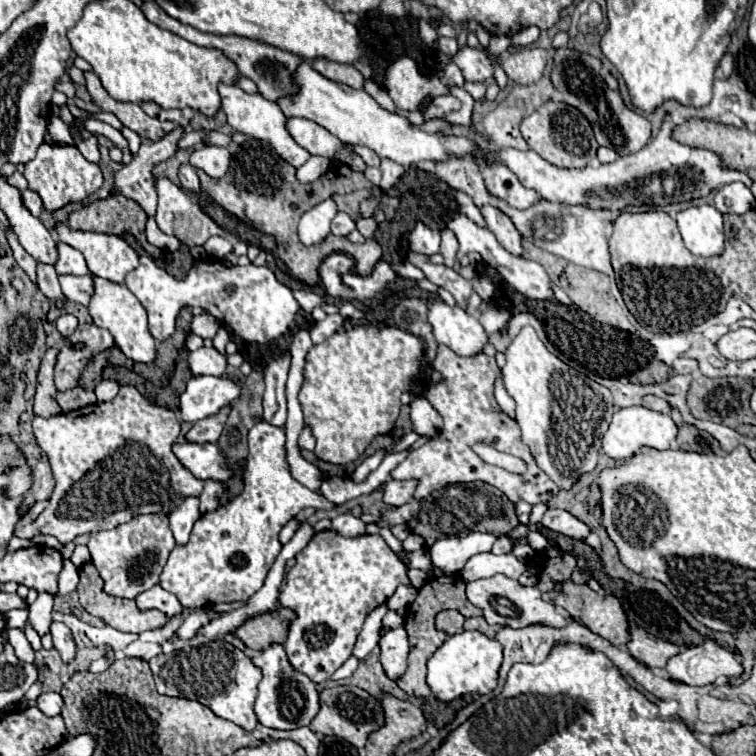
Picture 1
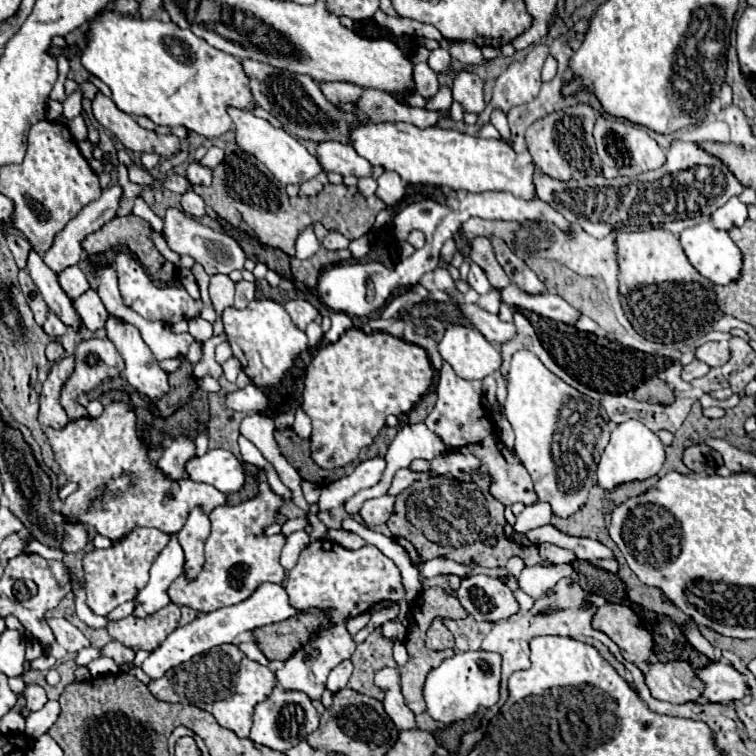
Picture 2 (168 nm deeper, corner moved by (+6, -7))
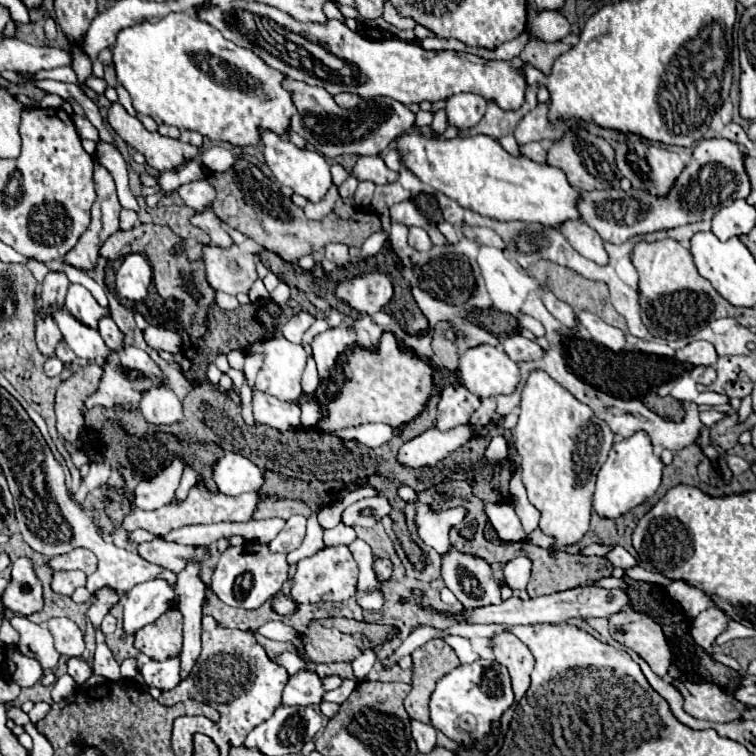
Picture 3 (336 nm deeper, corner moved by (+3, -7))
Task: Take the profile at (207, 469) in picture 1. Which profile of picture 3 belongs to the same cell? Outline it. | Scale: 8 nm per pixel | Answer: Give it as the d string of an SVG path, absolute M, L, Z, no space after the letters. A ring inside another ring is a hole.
M227 451L213 465L213 481L221 493L241 495L245 491L257 491L261 487L263 471L243 455Z

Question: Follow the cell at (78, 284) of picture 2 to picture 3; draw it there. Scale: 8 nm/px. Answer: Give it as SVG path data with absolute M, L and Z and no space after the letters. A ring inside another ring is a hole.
M71 283L69 291L67 291L67 299L65 299L67 309L71 309L73 317L79 317L79 321L83 321L85 325L97 327L99 317L109 315L109 309L103 309L95 297L91 295L89 289L85 289L79 283Z

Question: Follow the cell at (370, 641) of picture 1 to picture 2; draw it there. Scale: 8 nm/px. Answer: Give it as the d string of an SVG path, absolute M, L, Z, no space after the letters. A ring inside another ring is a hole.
M350 661L340 663L340 665L338 665L336 669L332 669L332 673L328 675L326 689L328 689L330 693L338 693L338 691L342 691L342 689L346 687L350 675L352 675L352 663L350 663Z

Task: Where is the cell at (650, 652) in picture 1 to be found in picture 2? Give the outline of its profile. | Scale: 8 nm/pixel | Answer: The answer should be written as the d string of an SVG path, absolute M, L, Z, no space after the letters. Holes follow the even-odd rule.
M686 661L650 663L650 669L646 671L646 685L654 699L674 705L698 703L704 693L704 681L698 679L696 671Z

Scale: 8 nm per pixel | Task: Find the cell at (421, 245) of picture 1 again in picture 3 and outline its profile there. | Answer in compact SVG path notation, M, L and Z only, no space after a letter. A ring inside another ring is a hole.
M409 227L409 245L417 251L429 251L433 247L431 237L423 227Z

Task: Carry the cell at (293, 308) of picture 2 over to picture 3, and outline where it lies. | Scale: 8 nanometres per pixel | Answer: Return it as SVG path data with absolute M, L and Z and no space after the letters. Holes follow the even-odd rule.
M299 311L299 313L295 313L287 323L279 325L273 335L275 335L275 337L281 337L281 335L283 335L283 337L287 337L287 339L293 341L293 343L301 343L305 331L307 331L313 323L315 323L315 317L313 317L309 311Z

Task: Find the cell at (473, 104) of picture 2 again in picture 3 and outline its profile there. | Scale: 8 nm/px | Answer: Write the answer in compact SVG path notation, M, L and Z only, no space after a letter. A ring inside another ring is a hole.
M457 93L447 99L447 117L449 125L459 129L469 129L481 121L487 111L487 99L477 93Z

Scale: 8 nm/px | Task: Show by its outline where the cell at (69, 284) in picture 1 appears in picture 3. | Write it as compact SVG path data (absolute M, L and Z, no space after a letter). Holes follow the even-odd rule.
M111 317L99 319L99 333L101 333L101 337L103 337L103 341L107 343L109 349L121 349L123 333L119 331L119 327L115 325L115 321Z

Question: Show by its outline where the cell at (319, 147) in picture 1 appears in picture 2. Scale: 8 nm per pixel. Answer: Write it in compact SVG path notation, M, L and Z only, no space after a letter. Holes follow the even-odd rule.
M334 141L318 143L318 161L326 171L336 171L340 175L372 177L372 165L352 149L352 145L340 145Z

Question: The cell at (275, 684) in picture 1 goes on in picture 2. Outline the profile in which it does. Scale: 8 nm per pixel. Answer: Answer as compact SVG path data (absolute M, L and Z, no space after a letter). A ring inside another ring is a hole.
M276 685L272 695L266 701L256 705L254 725L252 725L248 739L252 739L254 743L260 743L260 745L266 745L270 749L288 751L288 749L296 747L300 741L304 741L310 733L314 733L318 729L318 723L320 723L318 711L314 709L314 705L306 693L284 691L284 689L280 689L280 685Z

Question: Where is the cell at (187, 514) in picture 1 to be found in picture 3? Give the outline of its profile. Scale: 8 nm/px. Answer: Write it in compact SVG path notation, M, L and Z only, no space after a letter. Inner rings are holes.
M163 577L149 579L135 585L127 593L127 601L123 607L125 633L133 635L137 629L157 621L167 609L173 607L173 587Z

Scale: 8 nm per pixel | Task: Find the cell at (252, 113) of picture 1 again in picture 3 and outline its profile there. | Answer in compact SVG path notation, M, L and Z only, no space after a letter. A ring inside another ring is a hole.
M261 129L259 137L261 137L265 163L269 165L271 173L277 179L279 185L291 187L297 195L303 195L313 203L319 201L325 195L325 191L331 185L331 167L329 167L329 163L325 161L325 157L321 153L309 151L309 149L299 149L293 143L289 143L287 139L283 139L281 135L277 135L269 129Z

